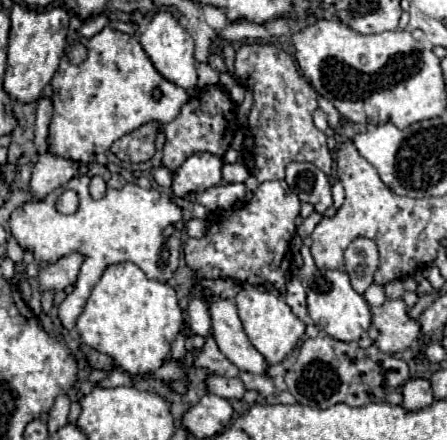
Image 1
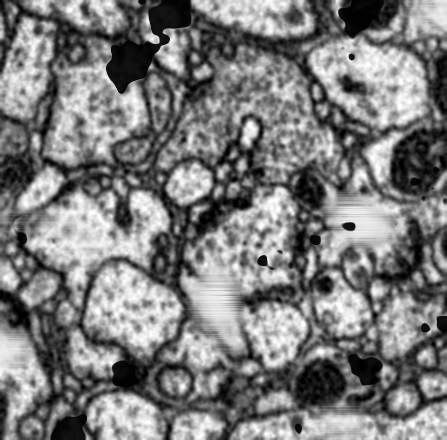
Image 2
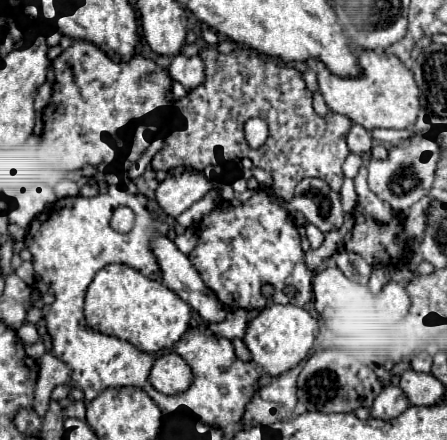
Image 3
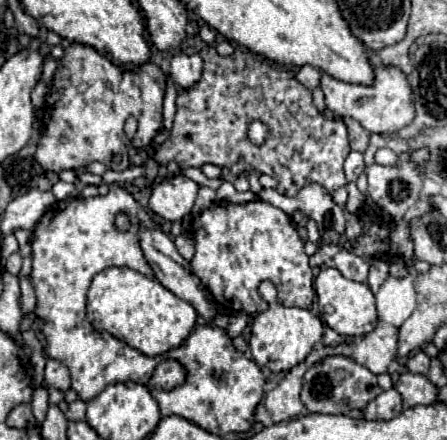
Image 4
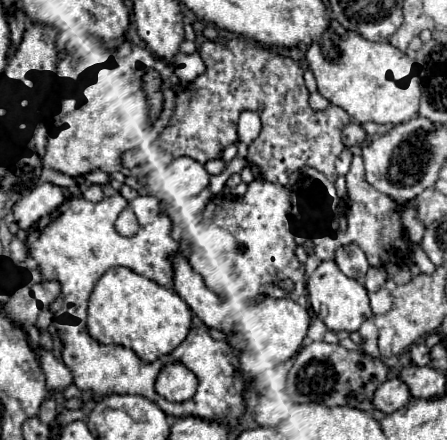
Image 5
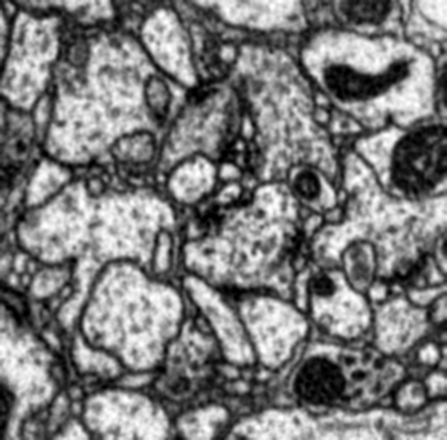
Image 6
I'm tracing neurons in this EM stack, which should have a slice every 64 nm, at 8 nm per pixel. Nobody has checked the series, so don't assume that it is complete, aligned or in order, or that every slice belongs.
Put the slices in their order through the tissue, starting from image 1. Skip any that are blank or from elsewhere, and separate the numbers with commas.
1, 6, 2, 5, 3, 4

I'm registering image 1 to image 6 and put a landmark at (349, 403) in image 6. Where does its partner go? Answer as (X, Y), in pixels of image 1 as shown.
(349, 403)

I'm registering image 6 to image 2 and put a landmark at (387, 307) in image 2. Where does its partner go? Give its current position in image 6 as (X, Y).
(387, 307)

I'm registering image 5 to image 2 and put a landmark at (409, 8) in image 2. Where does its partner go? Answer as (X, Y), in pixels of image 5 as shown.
(405, 2)

